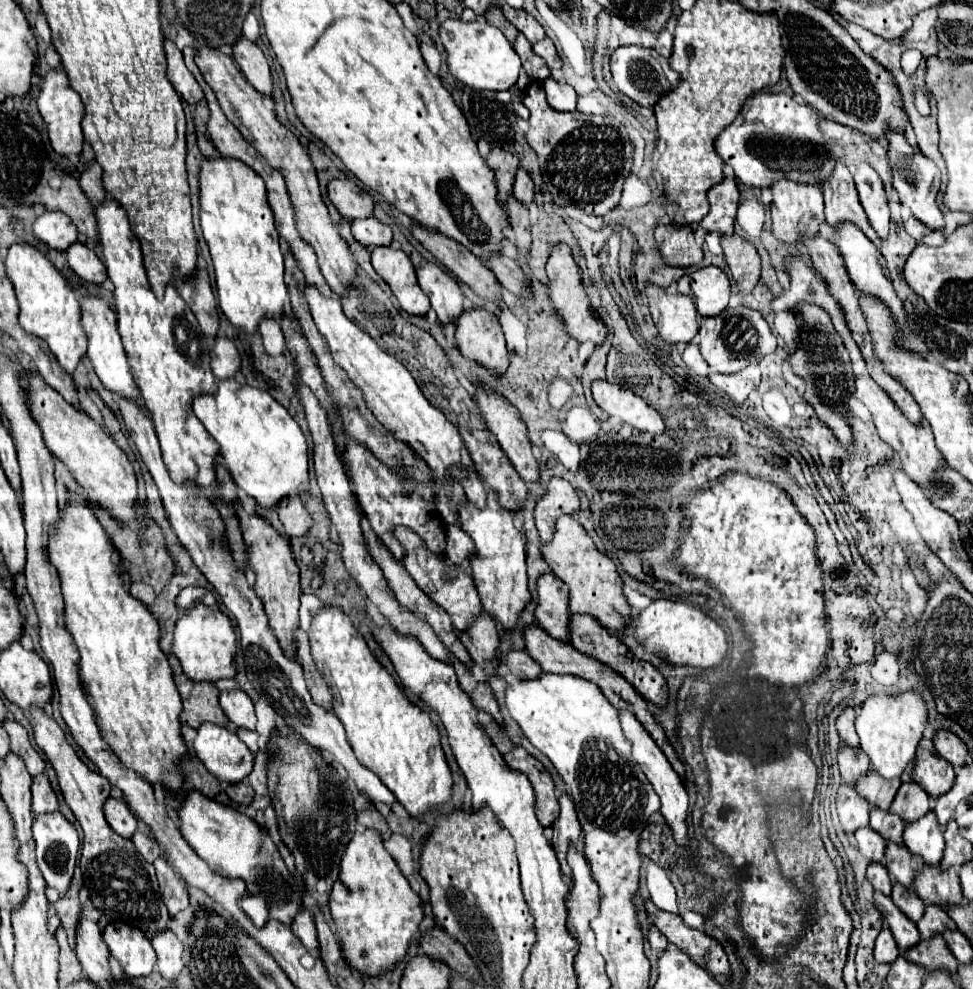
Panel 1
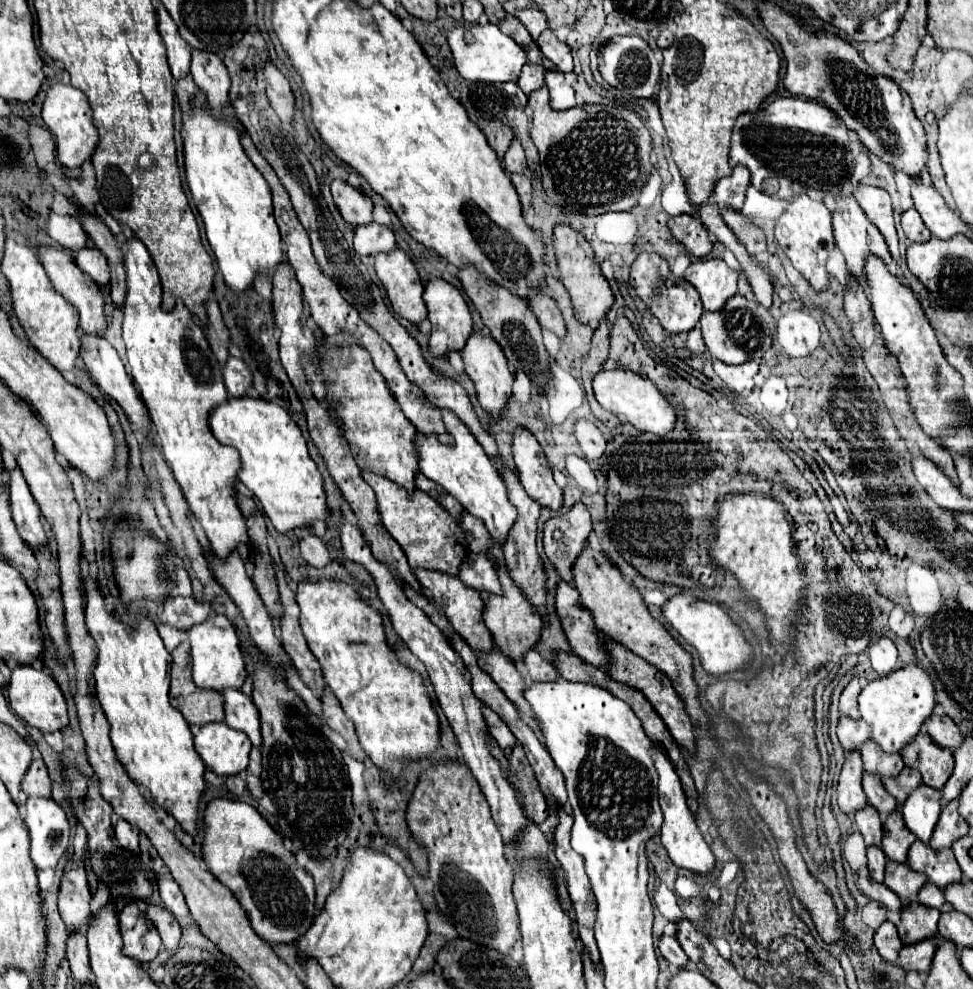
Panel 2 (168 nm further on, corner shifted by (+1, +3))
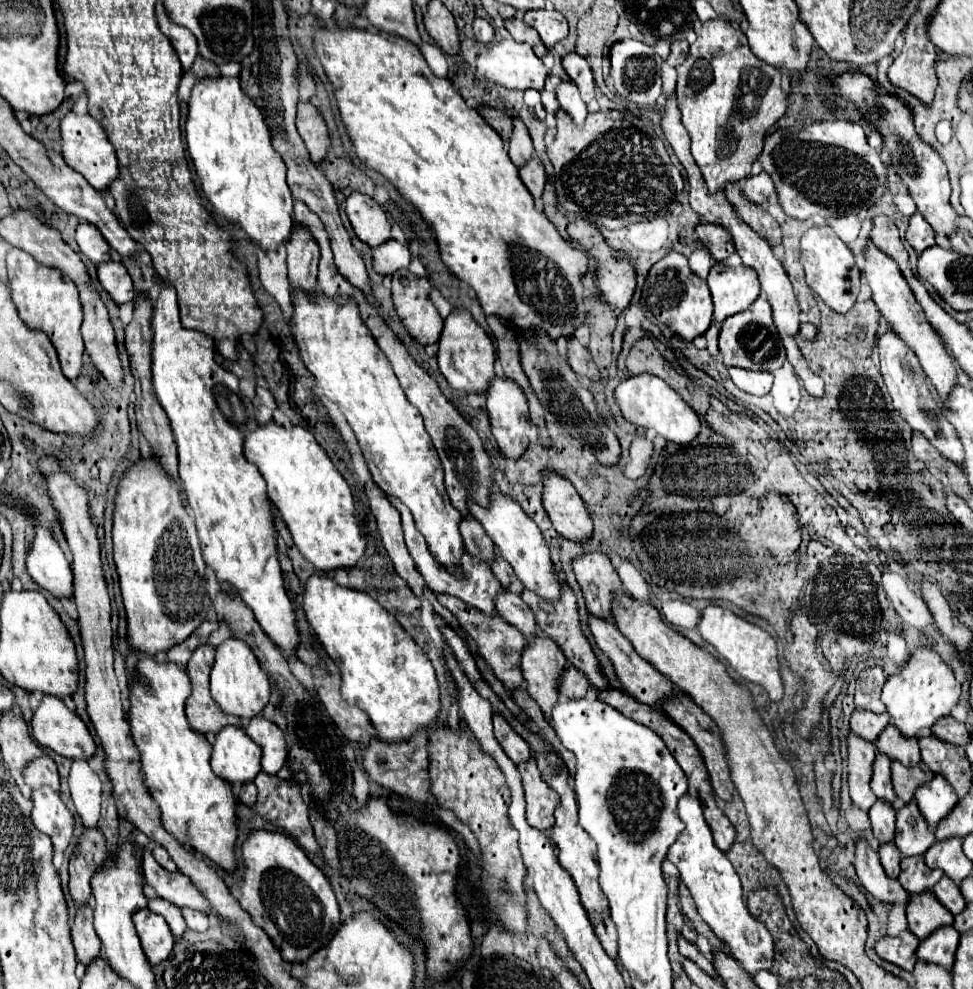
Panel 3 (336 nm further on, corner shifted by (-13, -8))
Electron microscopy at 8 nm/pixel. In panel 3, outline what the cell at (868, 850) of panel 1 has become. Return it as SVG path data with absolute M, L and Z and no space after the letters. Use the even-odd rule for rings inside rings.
M879 800L869 810L873 834L881 844L893 842L893 838L895 838L895 814L897 812L893 806L887 806L887 802L879 802Z

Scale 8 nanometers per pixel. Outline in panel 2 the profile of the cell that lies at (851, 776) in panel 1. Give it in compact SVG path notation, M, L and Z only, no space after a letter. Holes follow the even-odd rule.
M841 715L839 725L837 725L837 737L839 737L843 749L851 751L851 749L861 747L871 737L871 731L863 719L853 719L853 717Z

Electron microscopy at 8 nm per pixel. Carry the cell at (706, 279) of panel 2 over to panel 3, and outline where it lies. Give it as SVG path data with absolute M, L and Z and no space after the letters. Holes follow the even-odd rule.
M717 262L709 276L707 286L713 296L715 314L713 318L717 322L723 322L725 318L747 310L759 296L759 280L755 270L747 266L727 266L723 262Z

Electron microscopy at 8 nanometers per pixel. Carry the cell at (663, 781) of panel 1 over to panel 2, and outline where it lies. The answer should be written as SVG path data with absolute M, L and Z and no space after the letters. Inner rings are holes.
M661 751L653 753L653 761L655 761L657 773L659 773L659 803L661 803L661 809L663 809L663 815L665 815L661 835L659 835L661 845L667 849L671 861L677 867L689 869L695 875L709 875L715 869L715 855L711 853L709 845L705 843L705 839L703 839L703 835L701 835L701 831L695 823L695 817L687 807L687 799L685 799L685 793L681 789L679 777L673 771L673 765L669 763L669 759Z

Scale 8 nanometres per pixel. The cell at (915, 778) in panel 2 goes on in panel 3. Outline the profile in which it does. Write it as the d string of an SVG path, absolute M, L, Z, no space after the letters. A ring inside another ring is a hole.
M895 762L891 766L893 770L893 788L899 800L903 800L905 804L909 804L915 796L915 790L923 784L929 784L933 780L935 774L931 774L931 770L927 770L927 766L923 766L923 762L915 768L915 770L903 770L903 766L899 766L899 762Z

